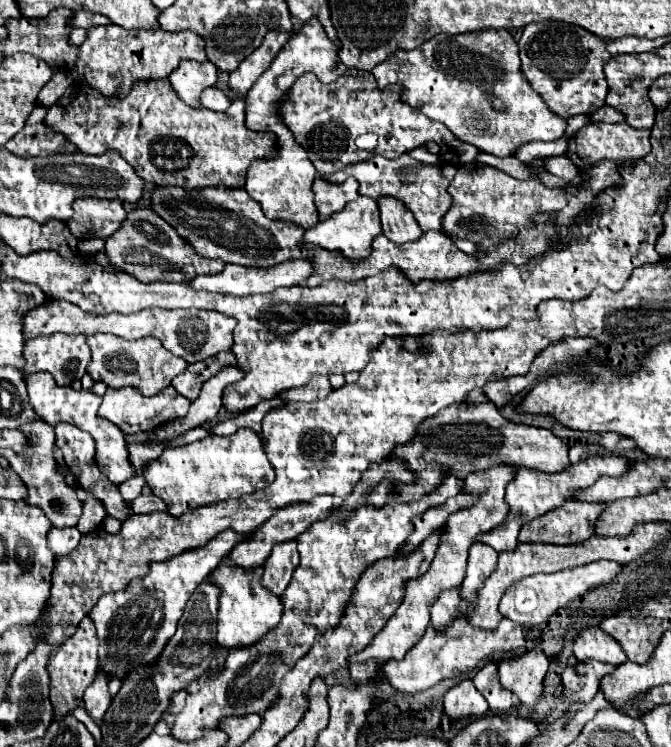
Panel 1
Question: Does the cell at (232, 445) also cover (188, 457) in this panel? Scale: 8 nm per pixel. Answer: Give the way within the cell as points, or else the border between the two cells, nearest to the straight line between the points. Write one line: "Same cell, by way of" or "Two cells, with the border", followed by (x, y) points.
Same cell, by way of (227, 456)

